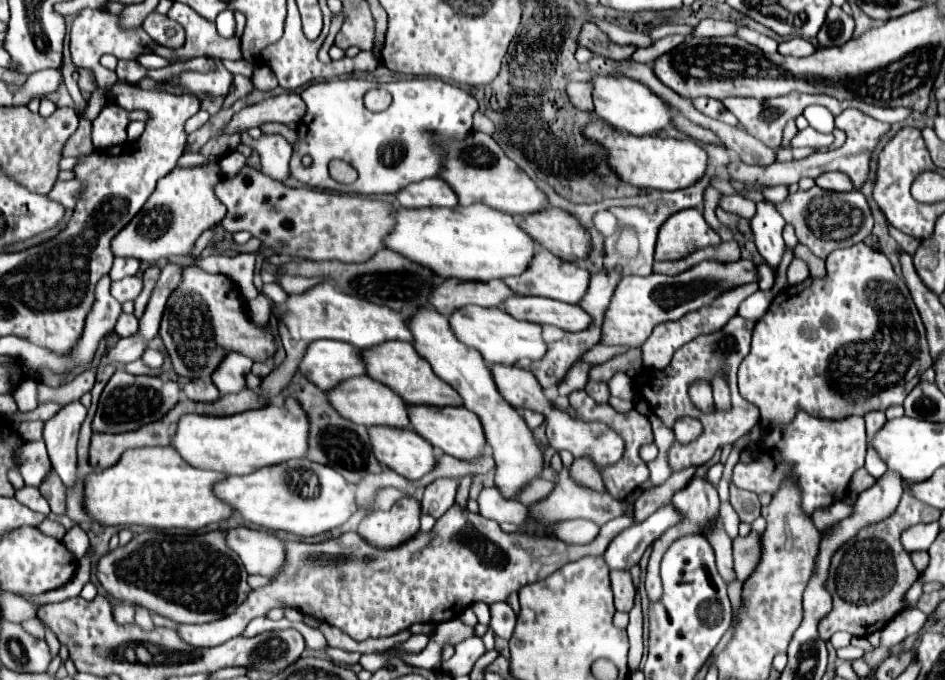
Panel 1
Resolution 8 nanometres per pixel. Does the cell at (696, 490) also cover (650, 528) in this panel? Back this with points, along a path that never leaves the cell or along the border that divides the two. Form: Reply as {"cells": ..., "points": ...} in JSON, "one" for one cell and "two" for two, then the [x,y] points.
{"cells":"two","points":[[652,545],[668,528],[674,527],[681,522],[680,513],[674,508],[672,503]]}

